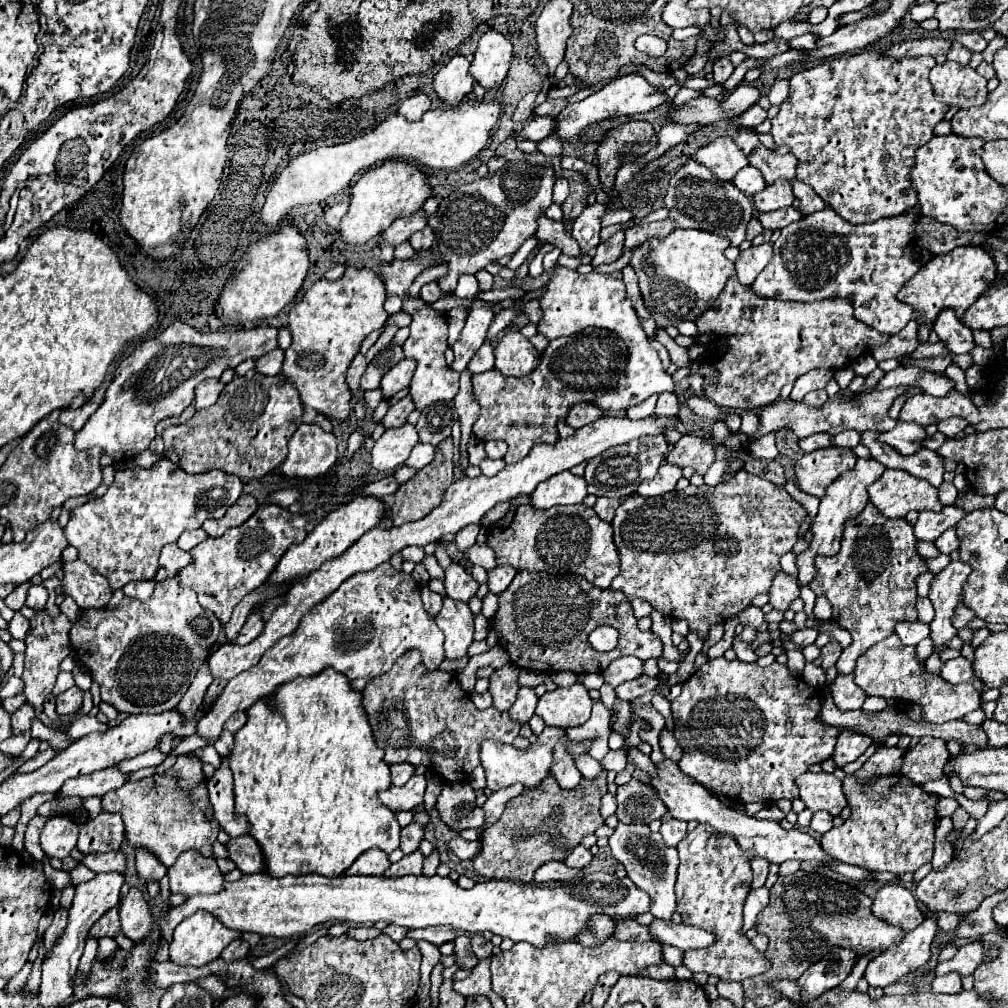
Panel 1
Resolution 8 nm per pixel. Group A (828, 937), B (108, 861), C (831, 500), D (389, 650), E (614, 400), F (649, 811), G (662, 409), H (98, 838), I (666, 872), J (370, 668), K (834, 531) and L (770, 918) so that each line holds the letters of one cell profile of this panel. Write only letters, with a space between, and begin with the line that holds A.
A L
B
C K
D J
E
F
G
H
I

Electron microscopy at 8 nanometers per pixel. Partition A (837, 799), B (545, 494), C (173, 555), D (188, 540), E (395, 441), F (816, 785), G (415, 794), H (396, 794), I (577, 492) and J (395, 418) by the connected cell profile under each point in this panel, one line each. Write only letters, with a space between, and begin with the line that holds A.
A F
B I
C
D
E
G H
J

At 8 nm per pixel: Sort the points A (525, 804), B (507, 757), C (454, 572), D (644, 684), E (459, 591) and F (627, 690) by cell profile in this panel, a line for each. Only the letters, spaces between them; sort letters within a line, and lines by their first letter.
A
B
C E
D F

